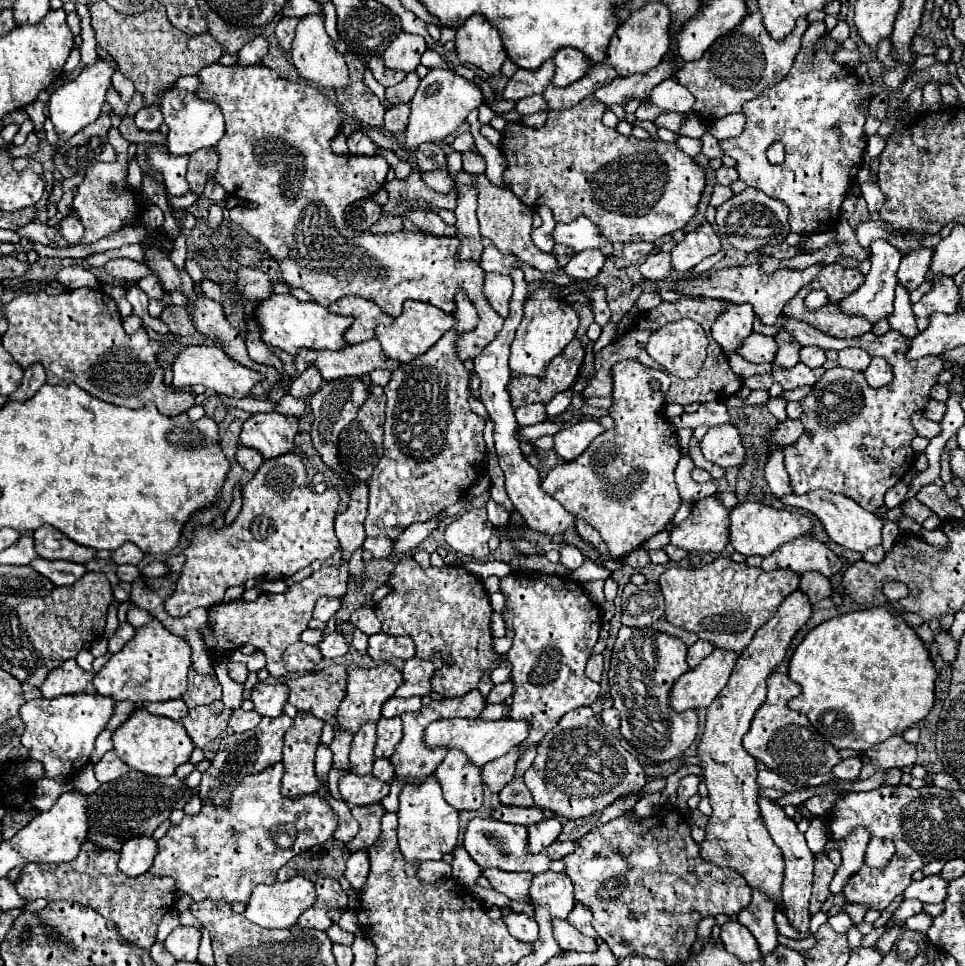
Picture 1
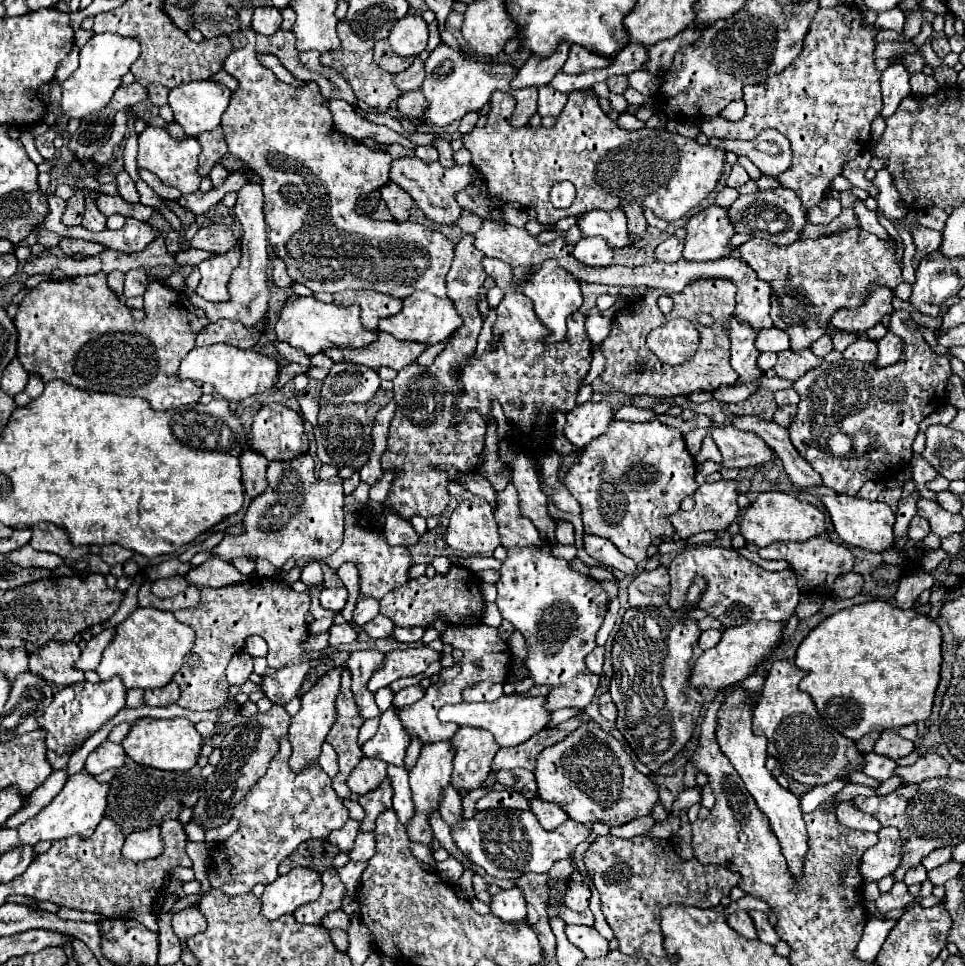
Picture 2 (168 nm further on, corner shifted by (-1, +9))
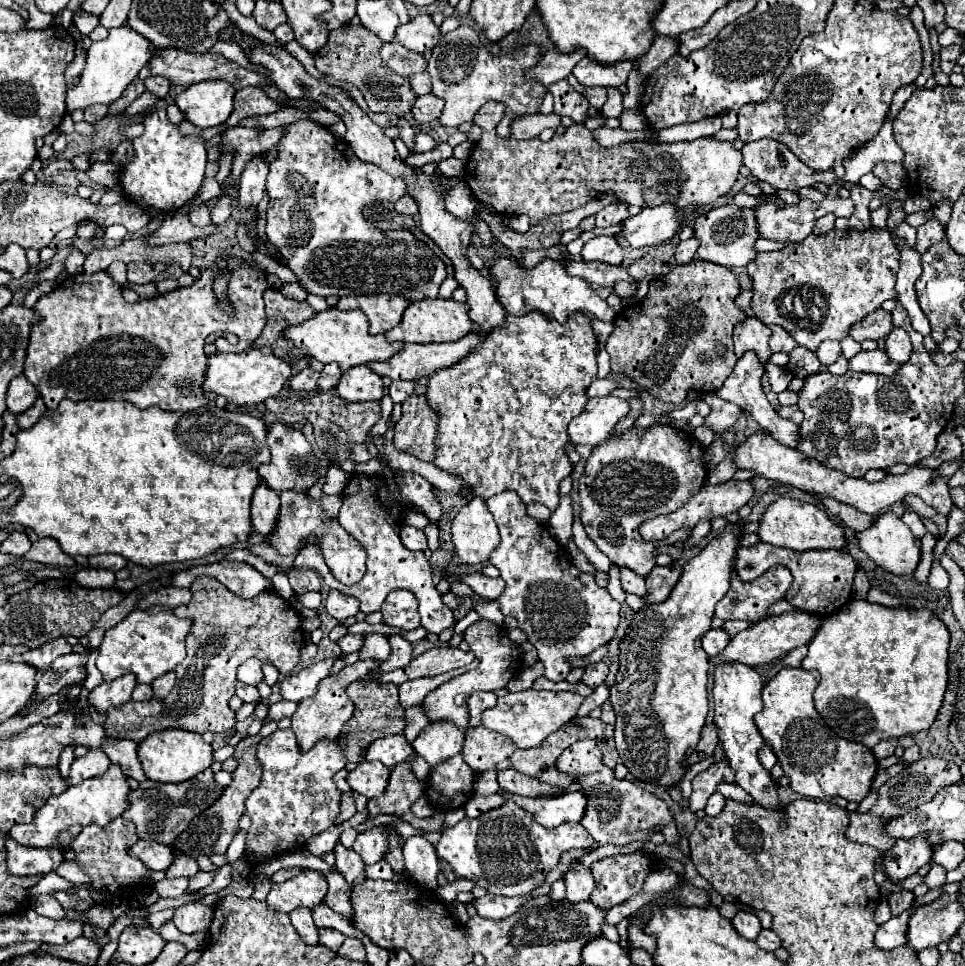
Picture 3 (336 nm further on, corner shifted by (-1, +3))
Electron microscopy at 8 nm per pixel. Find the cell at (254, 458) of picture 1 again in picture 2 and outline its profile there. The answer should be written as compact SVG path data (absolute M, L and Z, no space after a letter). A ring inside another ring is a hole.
M247 450L241 456L241 470L243 470L243 486L245 492L249 494L249 498L257 498L265 488L267 488L267 478L265 478L265 470L267 470L269 462L267 458L259 456L259 452Z

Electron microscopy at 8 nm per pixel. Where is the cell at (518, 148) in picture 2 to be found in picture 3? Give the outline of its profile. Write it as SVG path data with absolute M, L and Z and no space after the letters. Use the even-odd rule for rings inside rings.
M491 100L475 114L473 122L477 126L481 126L483 136L473 146L473 152L469 156L467 170L465 170L465 180L477 200L493 206L499 214L507 214L507 216L527 214L533 226L539 224L547 216L555 216L555 214L563 214L563 212L581 208L591 198L595 198L597 194L605 194L605 192L615 194L615 198L619 202L643 208L643 206L647 206L647 202L643 198L643 190L655 188L659 184L663 184L663 186L675 184L679 188L679 194L671 200L677 210L683 210L689 206L709 206L719 196L727 194L739 176L739 168L741 168L739 150L735 150L731 146L731 142L719 142L715 138L697 138L691 142L671 142L671 144L637 142L635 140L635 142L623 142L615 148L603 148L593 138L593 132L585 124L575 122L565 130L565 134L561 134L561 136L555 134L549 142L543 142L539 138L517 140L505 137L498 139L495 134L495 126L505 116L505 106L507 106L505 102Z

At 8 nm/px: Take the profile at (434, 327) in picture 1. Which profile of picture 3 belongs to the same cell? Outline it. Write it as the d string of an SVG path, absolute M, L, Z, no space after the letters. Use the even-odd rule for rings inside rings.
M435 298L435 300L419 300L419 302L411 302L401 318L401 322L385 332L385 338L395 342L417 342L417 344L431 344L431 342L455 342L461 336L471 332L471 320L467 316L467 304L455 302L453 298L443 300L443 298Z

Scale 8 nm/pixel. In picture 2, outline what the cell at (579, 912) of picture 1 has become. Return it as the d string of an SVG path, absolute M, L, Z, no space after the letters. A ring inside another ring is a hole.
M569 880L569 890L565 894L565 906L575 910L575 912L583 912L589 908L589 898L591 898L591 890L585 888L585 884Z

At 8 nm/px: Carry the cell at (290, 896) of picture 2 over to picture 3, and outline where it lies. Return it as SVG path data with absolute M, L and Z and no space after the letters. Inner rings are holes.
M303 870L299 876L283 884L273 884L267 896L267 906L273 912L291 912L301 906L313 908L325 898L325 892L327 892L325 876L315 870Z

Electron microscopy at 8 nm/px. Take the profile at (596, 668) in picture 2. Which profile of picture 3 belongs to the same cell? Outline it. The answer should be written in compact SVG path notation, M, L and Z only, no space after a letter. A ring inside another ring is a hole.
M595 662L595 664L589 664L585 666L585 674L583 674L583 682L589 686L589 688L597 688L599 684L603 684L605 676L609 674L609 668L605 662Z

